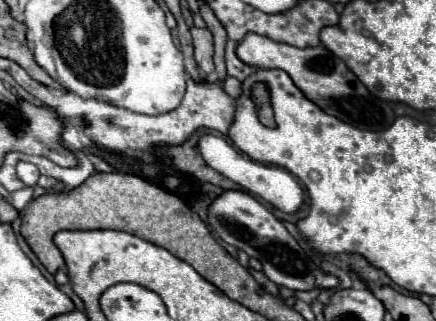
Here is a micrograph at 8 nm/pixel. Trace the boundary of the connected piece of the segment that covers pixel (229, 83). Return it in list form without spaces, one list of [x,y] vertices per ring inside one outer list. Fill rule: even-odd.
[[[228,76],[228,78],[224,80],[222,88],[224,88],[226,94],[231,98],[234,98],[234,100],[238,99],[240,92],[242,92],[242,90],[240,90],[240,80],[236,80],[236,78],[232,78],[232,76]]]

